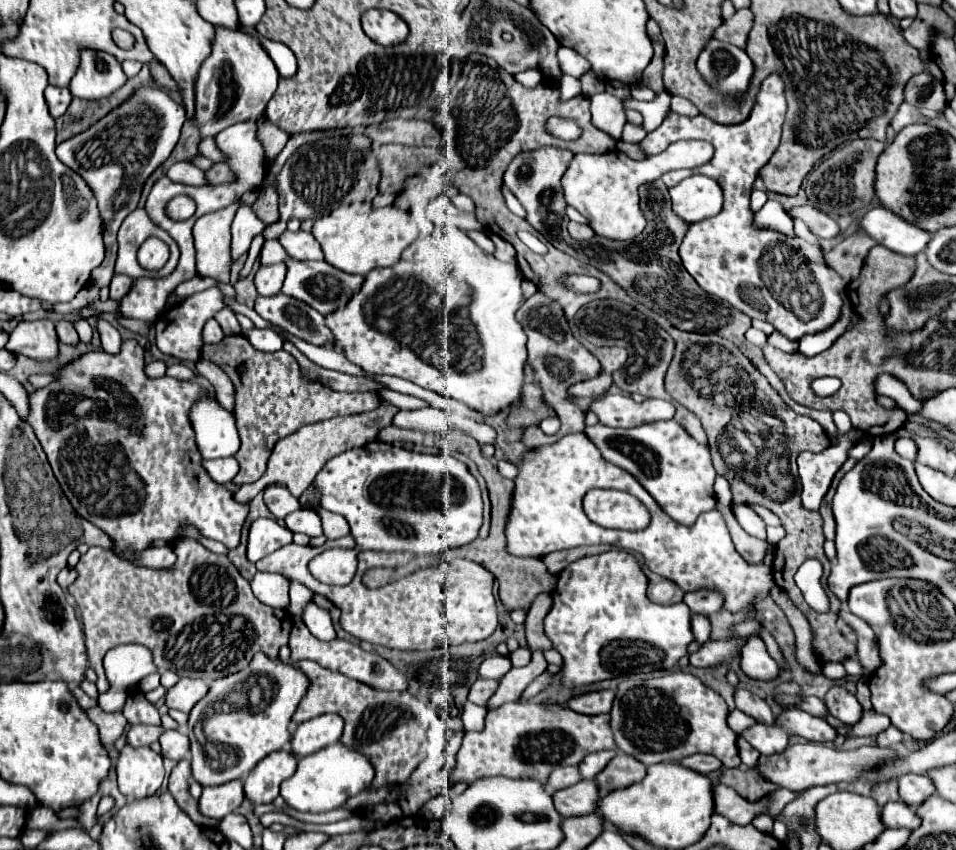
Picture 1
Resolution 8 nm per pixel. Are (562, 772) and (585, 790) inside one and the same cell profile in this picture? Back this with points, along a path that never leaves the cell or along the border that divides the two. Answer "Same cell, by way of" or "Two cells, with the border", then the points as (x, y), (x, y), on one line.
Two cells, with the border (551, 792), (555, 792), (559, 789), (570, 787), (571, 785), (579, 783), (579, 781), (582, 780)

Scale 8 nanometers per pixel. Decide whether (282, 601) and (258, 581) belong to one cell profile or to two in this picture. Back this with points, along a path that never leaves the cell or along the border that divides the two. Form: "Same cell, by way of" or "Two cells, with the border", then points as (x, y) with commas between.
Same cell, by way of (269, 594)

